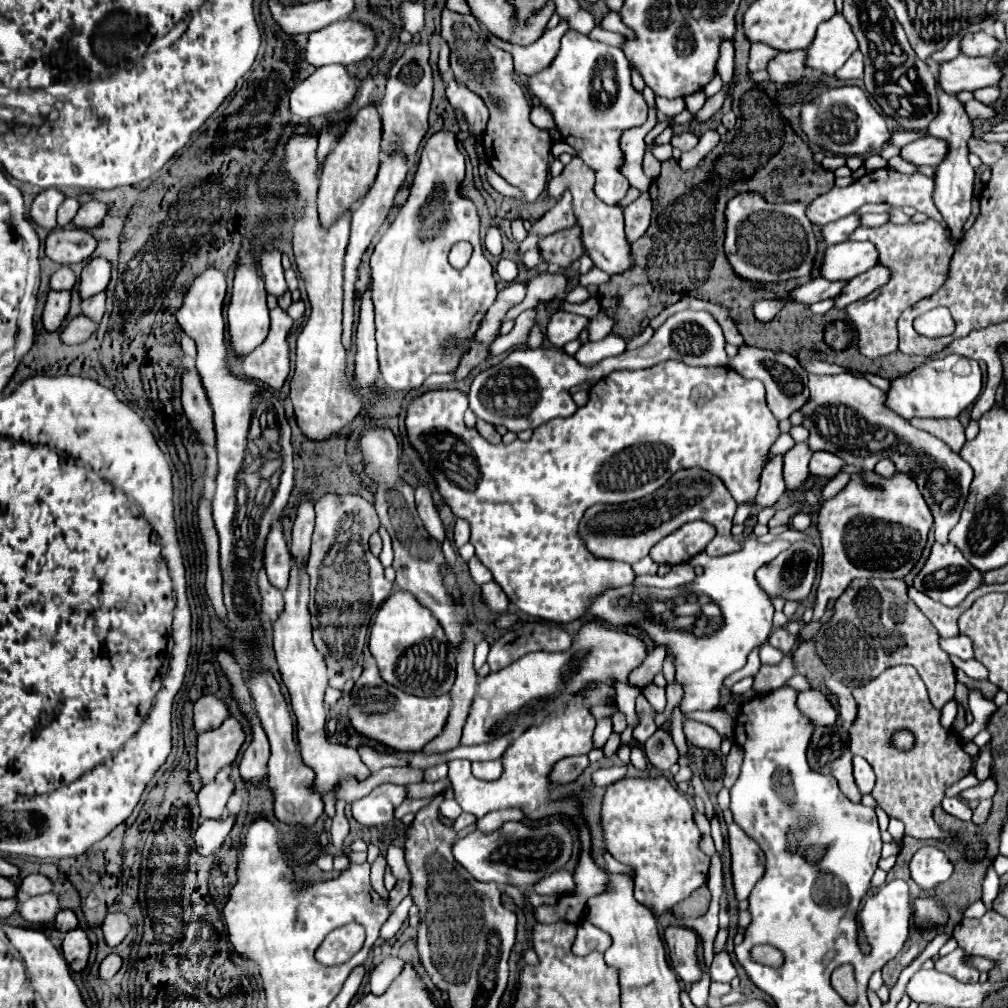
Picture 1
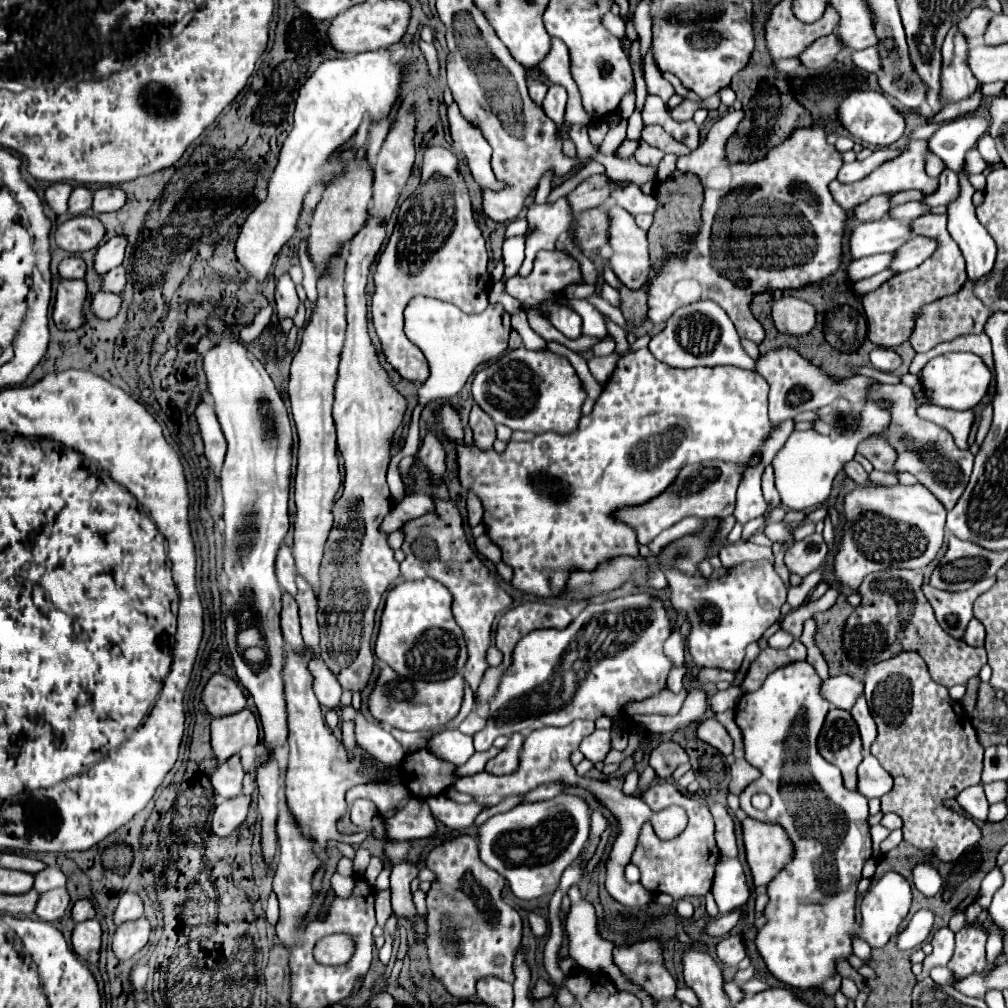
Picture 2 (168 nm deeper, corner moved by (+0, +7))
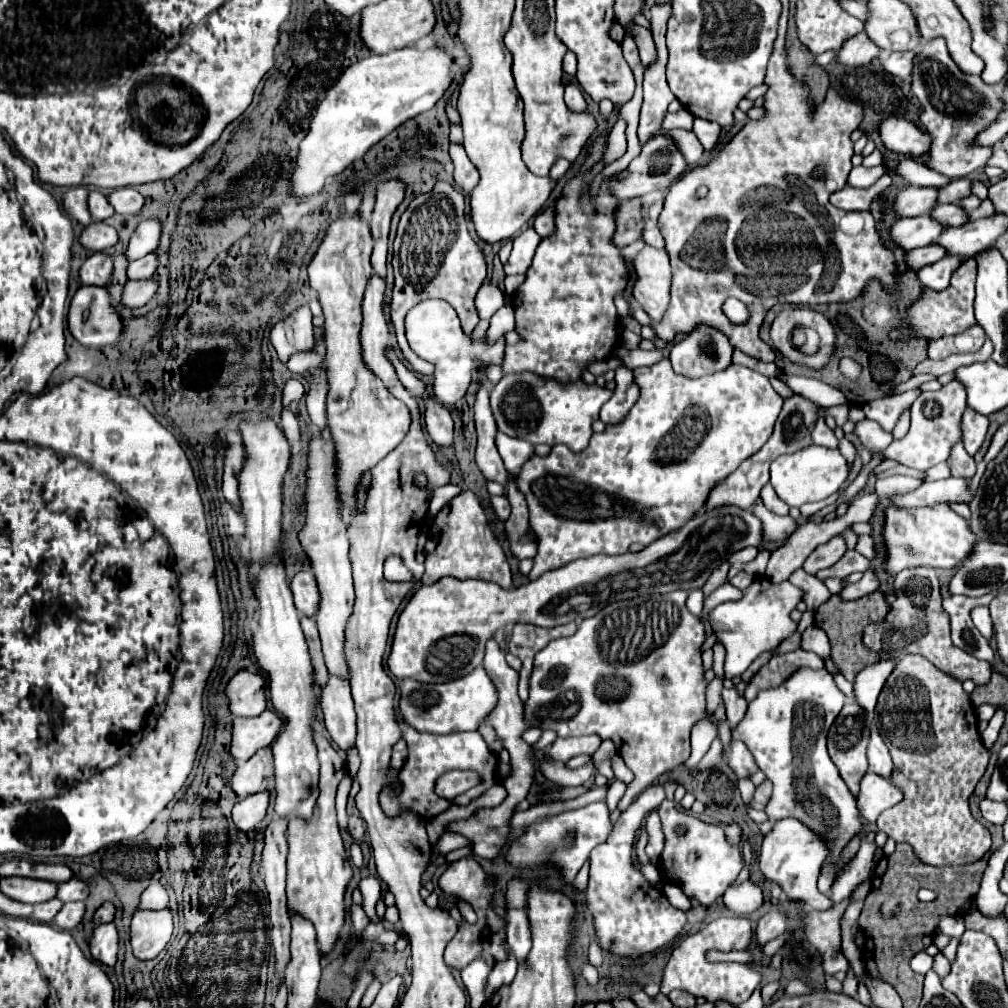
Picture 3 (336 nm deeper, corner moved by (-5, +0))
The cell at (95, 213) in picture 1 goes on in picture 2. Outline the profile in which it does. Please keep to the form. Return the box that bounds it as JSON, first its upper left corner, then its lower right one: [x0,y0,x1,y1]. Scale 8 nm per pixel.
[92,188,126,212]

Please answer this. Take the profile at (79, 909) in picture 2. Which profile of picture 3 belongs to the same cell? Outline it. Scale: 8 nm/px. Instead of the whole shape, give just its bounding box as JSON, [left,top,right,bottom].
[93,903,115,925]

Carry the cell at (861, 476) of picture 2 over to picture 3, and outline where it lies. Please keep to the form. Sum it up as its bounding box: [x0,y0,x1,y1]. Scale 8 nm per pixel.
[895,463,986,507]

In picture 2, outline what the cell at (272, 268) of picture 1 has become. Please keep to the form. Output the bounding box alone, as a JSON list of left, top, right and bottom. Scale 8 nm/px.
[276,274,298,318]

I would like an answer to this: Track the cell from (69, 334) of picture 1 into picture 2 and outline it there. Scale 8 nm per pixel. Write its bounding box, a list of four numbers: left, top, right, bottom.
[90,292,120,320]

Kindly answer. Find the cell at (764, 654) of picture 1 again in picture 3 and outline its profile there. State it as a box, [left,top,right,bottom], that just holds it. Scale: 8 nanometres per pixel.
[801,625,831,659]

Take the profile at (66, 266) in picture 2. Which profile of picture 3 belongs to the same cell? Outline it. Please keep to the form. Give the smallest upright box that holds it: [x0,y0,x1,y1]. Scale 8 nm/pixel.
[81,253,113,285]

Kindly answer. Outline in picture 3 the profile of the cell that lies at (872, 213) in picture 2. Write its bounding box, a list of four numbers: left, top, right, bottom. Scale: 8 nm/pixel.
[893,187,939,217]

